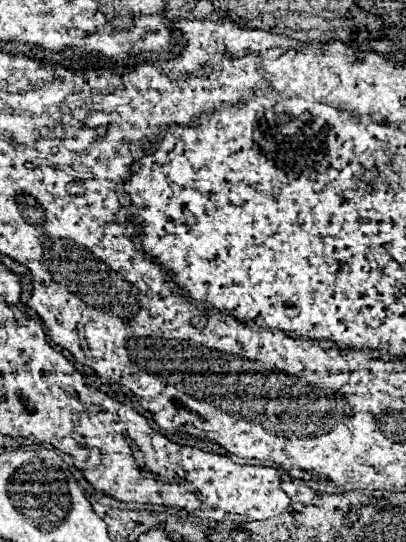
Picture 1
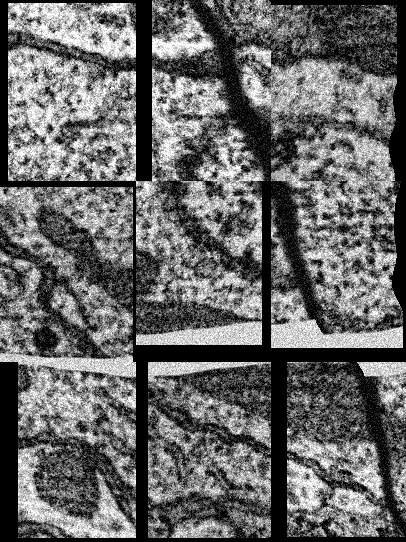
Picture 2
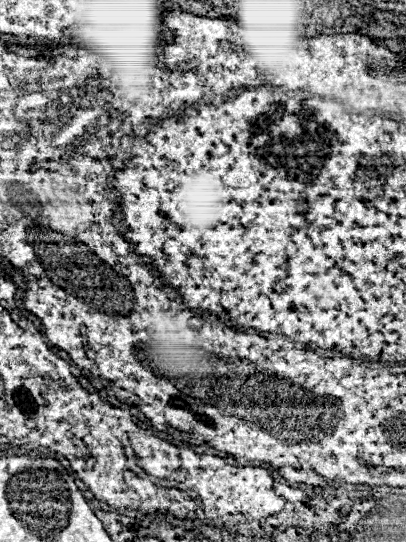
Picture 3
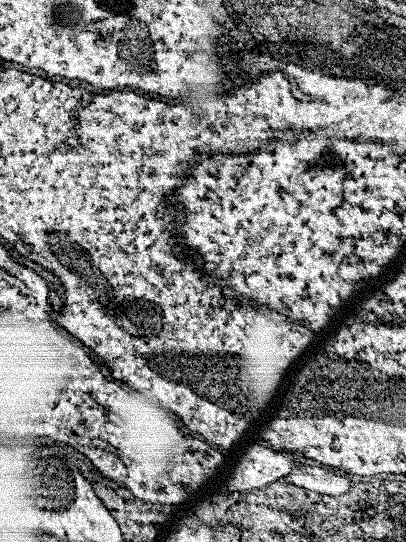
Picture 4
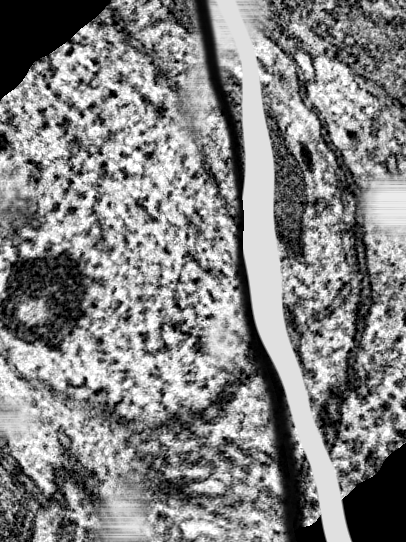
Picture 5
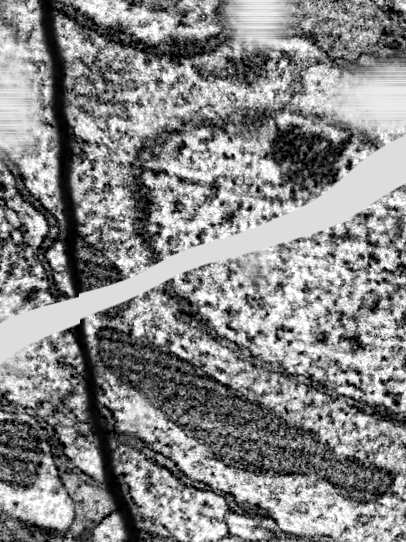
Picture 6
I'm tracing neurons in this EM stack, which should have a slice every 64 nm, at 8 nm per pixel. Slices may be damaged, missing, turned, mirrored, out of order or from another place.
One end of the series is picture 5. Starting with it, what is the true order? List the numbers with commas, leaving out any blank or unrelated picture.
5, 3, 1, 6, 2, 4

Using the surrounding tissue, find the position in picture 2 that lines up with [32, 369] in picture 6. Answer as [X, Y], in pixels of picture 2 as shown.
[69, 402]

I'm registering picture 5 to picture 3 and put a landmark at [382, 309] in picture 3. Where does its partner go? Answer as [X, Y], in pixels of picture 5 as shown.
[113, 114]

